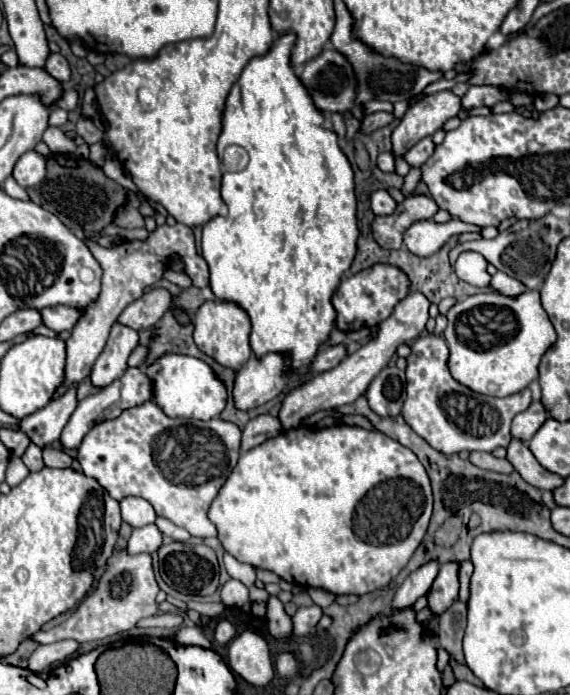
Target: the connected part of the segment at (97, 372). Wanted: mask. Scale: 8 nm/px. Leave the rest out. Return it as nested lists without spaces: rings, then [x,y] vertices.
[[[115,321],[111,327],[107,345],[101,351],[101,355],[95,361],[95,367],[91,371],[93,385],[107,387],[117,377],[121,377],[121,373],[125,373],[125,369],[127,369],[127,357],[137,345],[139,345],[137,331]]]

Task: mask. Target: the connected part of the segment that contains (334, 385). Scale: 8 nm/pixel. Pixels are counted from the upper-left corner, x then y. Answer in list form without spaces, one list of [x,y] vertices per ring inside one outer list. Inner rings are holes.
[[[411,293],[409,297],[405,297],[395,307],[391,317],[385,319],[379,325],[381,331],[379,331],[377,339],[369,341],[367,345],[363,345],[353,355],[347,355],[337,367],[333,367],[329,371],[323,371],[323,373],[317,373],[309,381],[305,381],[299,387],[287,391],[287,395],[283,399],[283,405],[281,405],[281,411],[279,411],[279,421],[281,421],[283,431],[299,427],[303,419],[307,419],[309,415],[313,415],[317,411],[337,409],[337,407],[353,403],[357,397],[361,397],[367,391],[373,377],[389,363],[389,359],[397,351],[397,347],[403,345],[403,343],[413,341],[415,337],[419,337],[425,331],[425,323],[429,319],[427,311],[429,311],[429,301],[421,293]]]

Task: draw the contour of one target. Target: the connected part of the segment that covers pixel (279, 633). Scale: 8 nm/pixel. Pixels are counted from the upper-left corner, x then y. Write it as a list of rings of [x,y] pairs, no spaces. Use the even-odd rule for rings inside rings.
[[[277,597],[269,599],[269,605],[267,605],[267,625],[269,625],[269,633],[275,639],[291,639],[293,637],[293,621],[283,611],[283,603]]]

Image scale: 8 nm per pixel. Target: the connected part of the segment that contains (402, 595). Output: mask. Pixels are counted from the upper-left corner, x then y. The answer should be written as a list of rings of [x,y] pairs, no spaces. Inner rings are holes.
[[[429,561],[423,567],[419,567],[417,571],[413,571],[397,589],[397,593],[391,601],[391,607],[397,611],[411,607],[419,597],[423,597],[429,591],[429,585],[437,577],[437,571],[439,571],[437,561]]]

